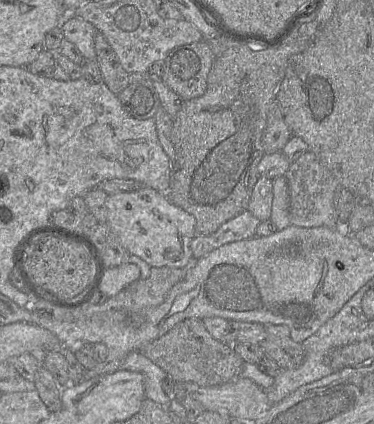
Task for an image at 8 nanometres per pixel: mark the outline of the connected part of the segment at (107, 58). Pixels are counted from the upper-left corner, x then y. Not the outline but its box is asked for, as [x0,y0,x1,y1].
[95,30,130,95]

